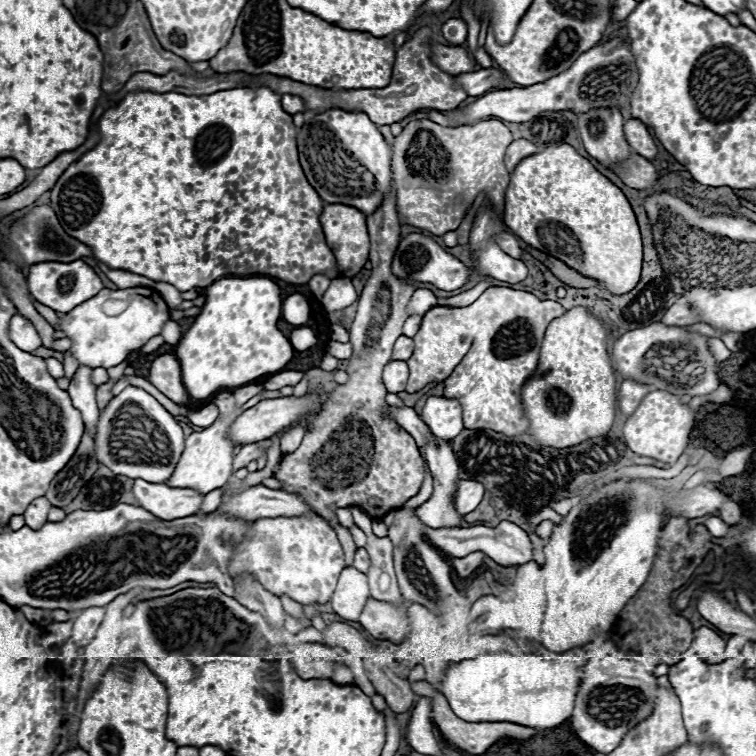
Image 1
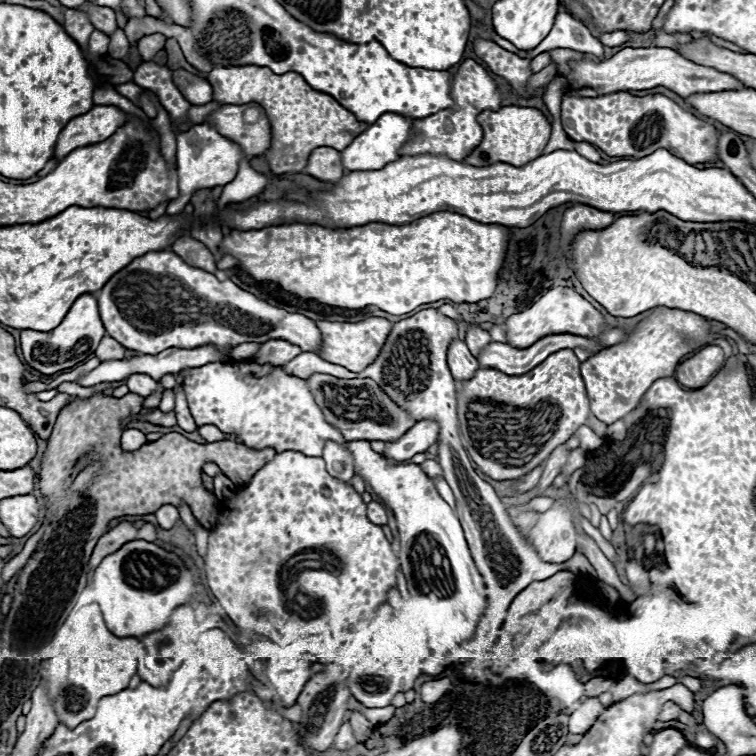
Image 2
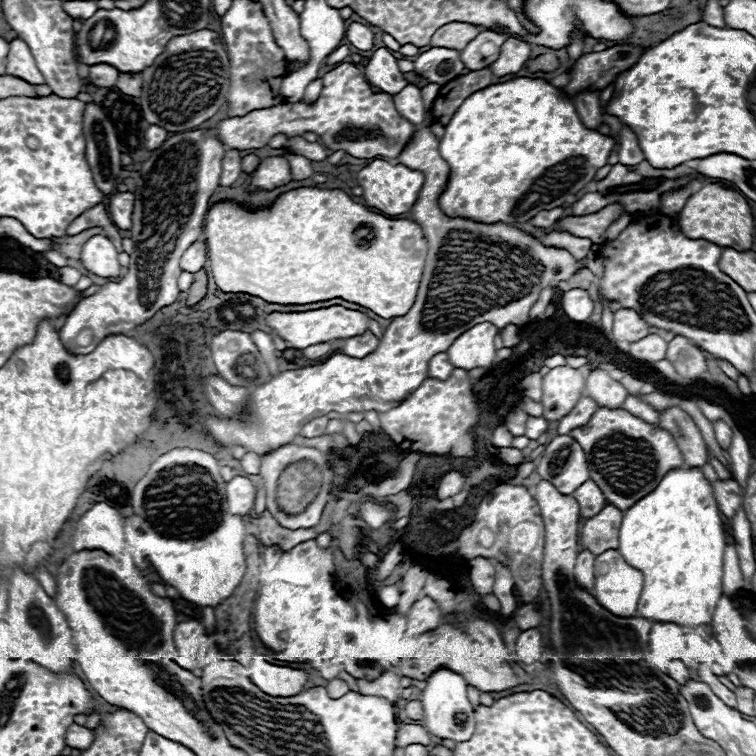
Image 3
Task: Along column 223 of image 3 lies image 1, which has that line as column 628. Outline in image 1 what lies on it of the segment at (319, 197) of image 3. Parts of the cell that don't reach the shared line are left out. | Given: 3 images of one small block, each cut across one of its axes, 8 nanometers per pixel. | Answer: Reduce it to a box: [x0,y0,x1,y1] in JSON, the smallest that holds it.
[502,144,642,294]

